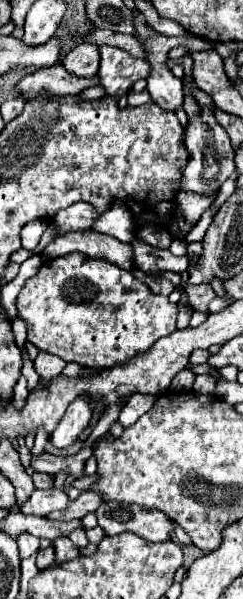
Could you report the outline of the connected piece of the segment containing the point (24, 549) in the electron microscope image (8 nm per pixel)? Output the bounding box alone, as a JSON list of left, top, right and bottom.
[16,533,40,559]

